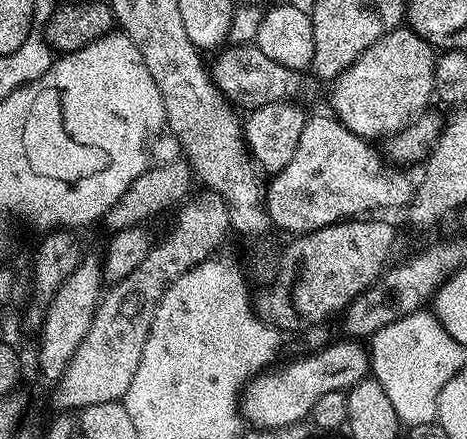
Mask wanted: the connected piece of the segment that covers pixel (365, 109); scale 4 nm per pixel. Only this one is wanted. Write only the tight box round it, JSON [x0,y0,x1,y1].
[329,25,436,141]

